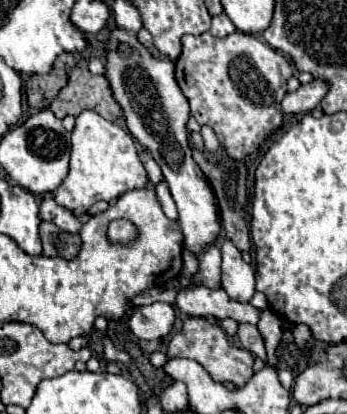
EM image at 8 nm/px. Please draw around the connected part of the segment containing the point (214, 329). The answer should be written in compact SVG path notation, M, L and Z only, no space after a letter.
M193 316L183 322L183 330L175 334L173 340L169 342L167 356L197 360L211 374L215 382L233 382L235 386L243 386L253 374L253 354L245 348L237 348L229 344L223 328L217 324L211 324L201 316Z

